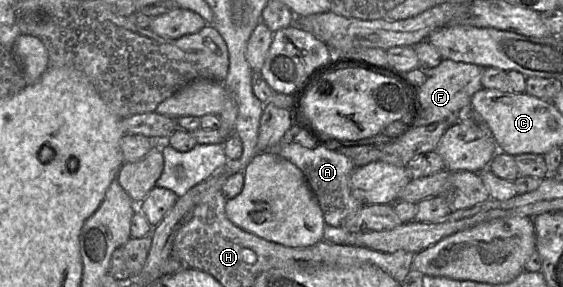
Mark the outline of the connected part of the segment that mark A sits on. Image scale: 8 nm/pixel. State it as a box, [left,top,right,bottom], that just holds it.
[265,142,365,227]

